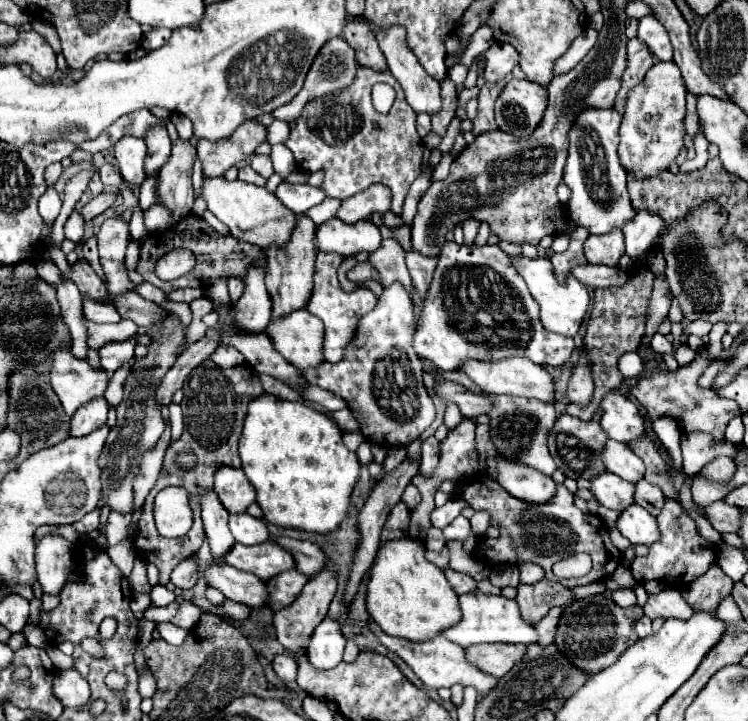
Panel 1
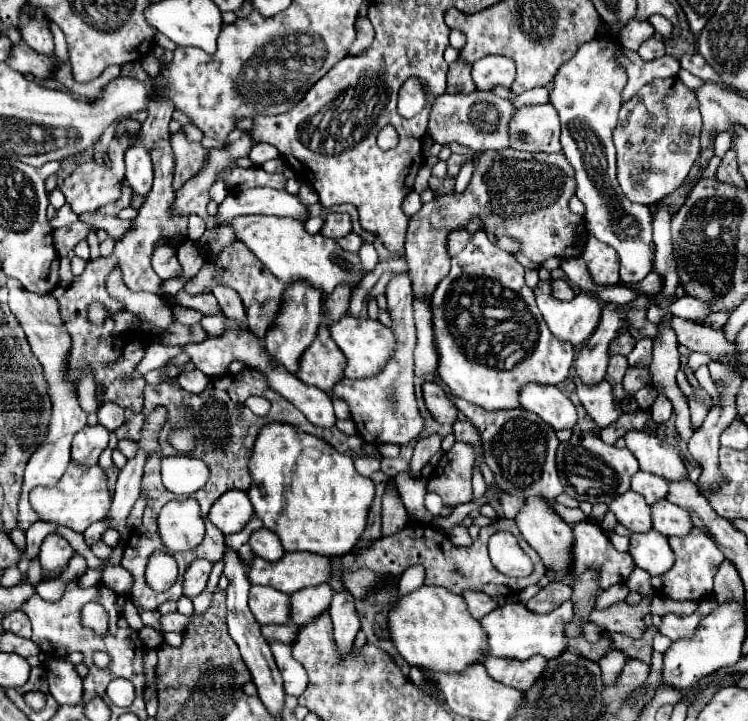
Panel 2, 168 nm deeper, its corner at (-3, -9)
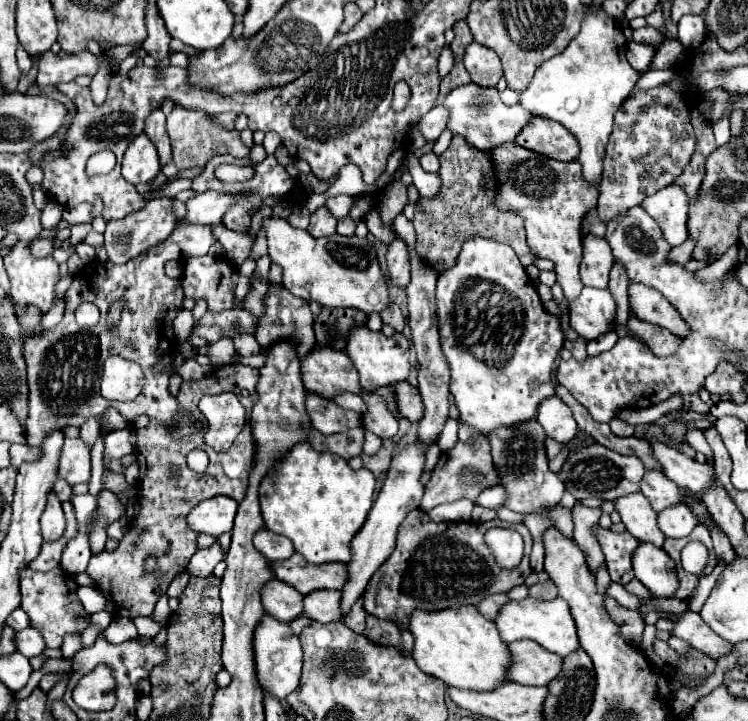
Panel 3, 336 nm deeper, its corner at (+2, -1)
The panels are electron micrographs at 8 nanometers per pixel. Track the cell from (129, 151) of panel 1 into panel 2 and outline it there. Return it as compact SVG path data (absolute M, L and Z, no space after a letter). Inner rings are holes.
M139 145L129 147L125 151L125 167L125 179L129 181L133 193L145 197L153 183L153 167L149 153Z

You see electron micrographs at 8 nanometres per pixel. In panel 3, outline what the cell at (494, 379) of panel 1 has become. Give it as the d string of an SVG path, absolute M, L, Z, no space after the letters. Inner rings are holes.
M552 397L540 403L538 407L538 421L544 427L546 435L552 437L558 443L570 443L576 433L578 433L578 425L576 419L570 411L570 407L560 399L560 397Z

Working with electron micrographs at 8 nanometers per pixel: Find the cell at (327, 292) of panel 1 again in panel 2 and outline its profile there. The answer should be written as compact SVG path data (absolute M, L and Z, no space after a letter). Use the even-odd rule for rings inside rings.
M343 315L339 321L327 321L327 329L333 341L337 343L337 347L345 353L345 359L347 359L345 377L349 379L361 379L361 377L371 377L379 373L389 361L389 357L393 355L393 349L395 349L393 333L379 319L371 319L371 317L359 319L359 317Z

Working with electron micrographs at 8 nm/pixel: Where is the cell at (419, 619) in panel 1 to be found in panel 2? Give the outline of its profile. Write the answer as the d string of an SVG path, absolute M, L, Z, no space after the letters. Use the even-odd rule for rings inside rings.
M423 585L407 595L395 595L387 613L387 629L401 657L415 667L457 673L485 657L485 631L467 611L463 597L445 587Z

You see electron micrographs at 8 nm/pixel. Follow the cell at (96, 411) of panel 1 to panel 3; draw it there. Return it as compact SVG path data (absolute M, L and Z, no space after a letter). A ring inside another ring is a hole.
M82 439L64 441L58 461L58 479L68 481L70 485L90 481L90 449Z

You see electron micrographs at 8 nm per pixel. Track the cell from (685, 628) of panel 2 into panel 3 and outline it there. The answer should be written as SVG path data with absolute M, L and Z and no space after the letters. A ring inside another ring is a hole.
M694 611L682 613L682 619L678 623L674 623L674 633L672 635L688 641L694 649L702 651L704 655L708 655L712 659L720 659L720 657L724 657L724 655L728 655L732 651L732 643L718 637L702 621L702 617L698 613L694 613Z

